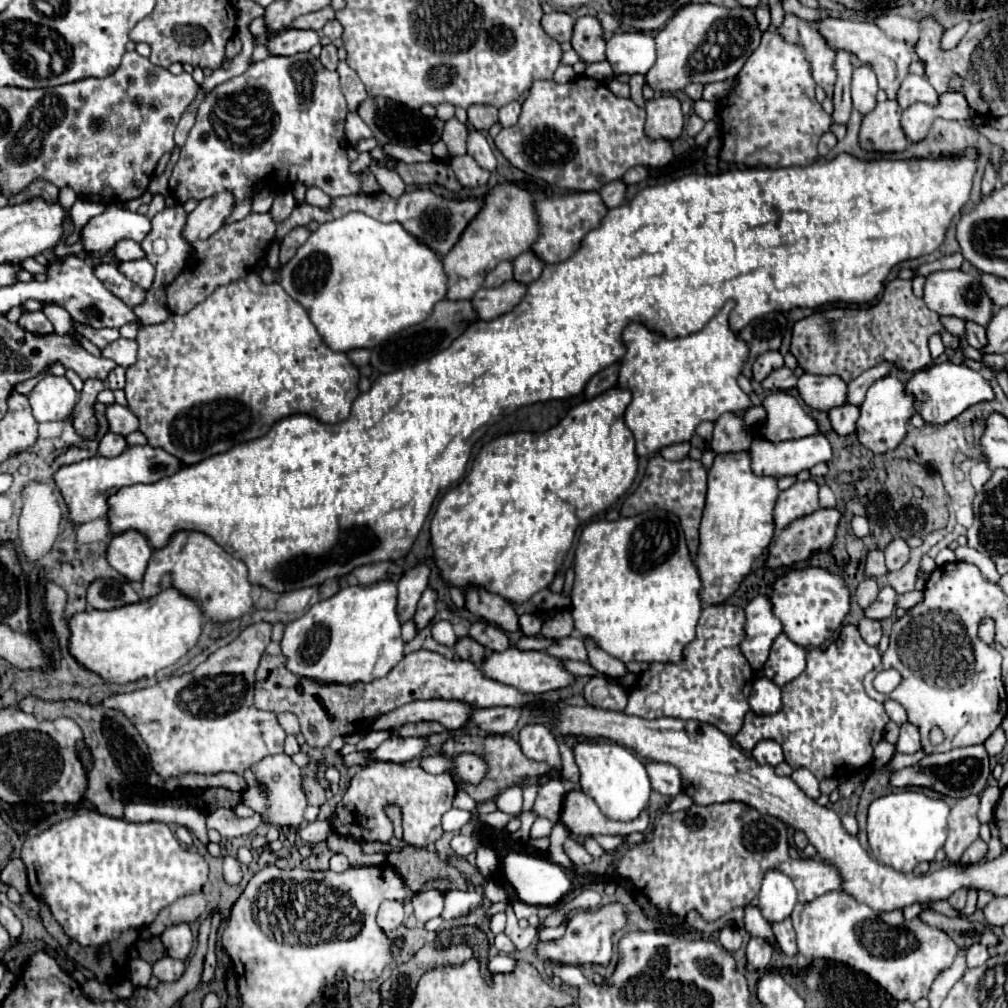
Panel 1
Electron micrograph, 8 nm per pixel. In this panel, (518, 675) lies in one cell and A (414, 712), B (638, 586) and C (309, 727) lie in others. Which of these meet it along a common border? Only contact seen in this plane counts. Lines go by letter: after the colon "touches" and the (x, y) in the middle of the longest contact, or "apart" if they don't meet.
A: apart
B: apart
C: touches (502, 683)

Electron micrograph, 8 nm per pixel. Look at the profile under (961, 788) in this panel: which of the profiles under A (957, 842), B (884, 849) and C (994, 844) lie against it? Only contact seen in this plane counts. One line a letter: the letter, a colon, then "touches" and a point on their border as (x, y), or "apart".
A: touches (966, 796)
B: touches (913, 787)
C: apart

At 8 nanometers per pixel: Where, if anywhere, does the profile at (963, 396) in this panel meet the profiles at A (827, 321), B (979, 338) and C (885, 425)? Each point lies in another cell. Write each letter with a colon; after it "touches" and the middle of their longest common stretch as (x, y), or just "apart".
A: touches (923, 367)
B: apart
C: touches (911, 396)

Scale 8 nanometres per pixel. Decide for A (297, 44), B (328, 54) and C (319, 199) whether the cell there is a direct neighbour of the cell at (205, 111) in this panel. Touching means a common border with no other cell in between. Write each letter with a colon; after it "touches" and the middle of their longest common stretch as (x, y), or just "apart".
A: touches (289, 55)
B: touches (324, 65)
C: touches (322, 190)

